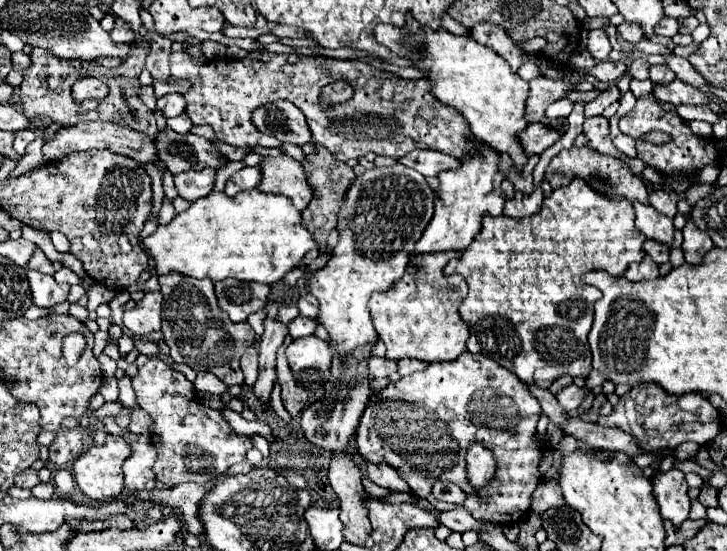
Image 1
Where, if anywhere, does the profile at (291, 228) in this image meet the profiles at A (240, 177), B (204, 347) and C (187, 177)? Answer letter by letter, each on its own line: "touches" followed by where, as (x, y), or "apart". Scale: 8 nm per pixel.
A: touches (238, 192)
B: touches (188, 276)
C: touches (202, 197)

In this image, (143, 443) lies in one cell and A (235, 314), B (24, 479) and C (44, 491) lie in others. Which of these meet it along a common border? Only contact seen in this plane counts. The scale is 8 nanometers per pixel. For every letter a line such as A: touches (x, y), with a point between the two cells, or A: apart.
A: apart
B: apart
C: apart

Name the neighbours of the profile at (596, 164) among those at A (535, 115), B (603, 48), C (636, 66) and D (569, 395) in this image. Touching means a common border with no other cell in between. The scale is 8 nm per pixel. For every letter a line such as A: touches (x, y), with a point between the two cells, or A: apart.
A: apart
B: apart
C: apart
D: apart

